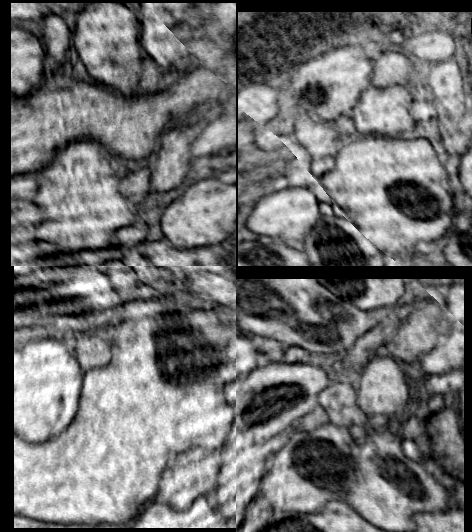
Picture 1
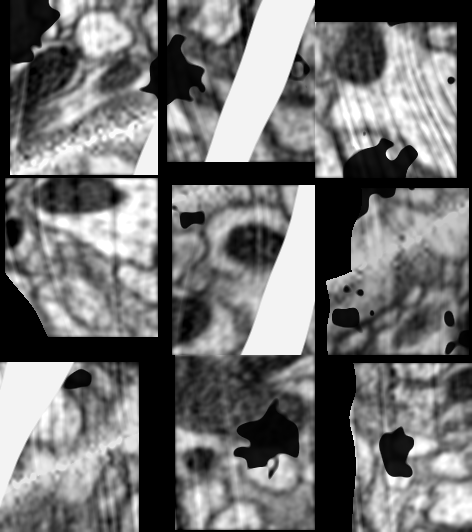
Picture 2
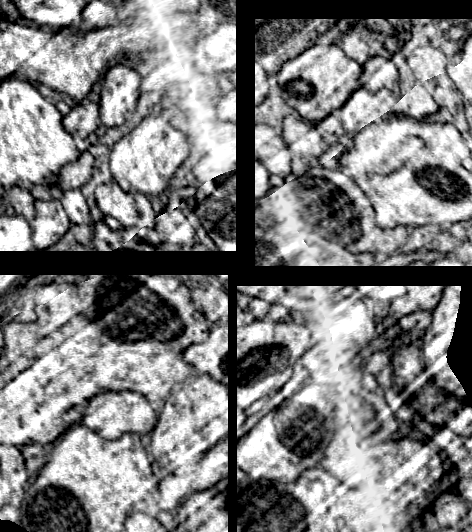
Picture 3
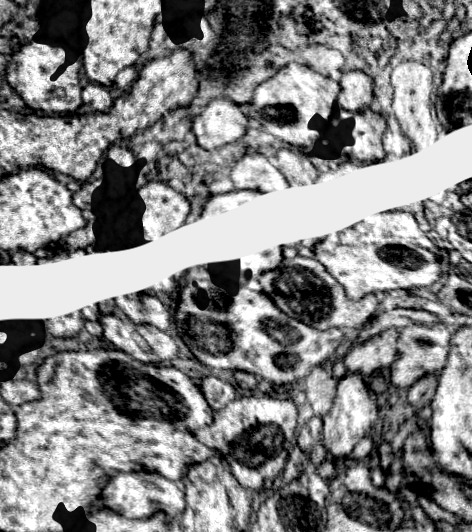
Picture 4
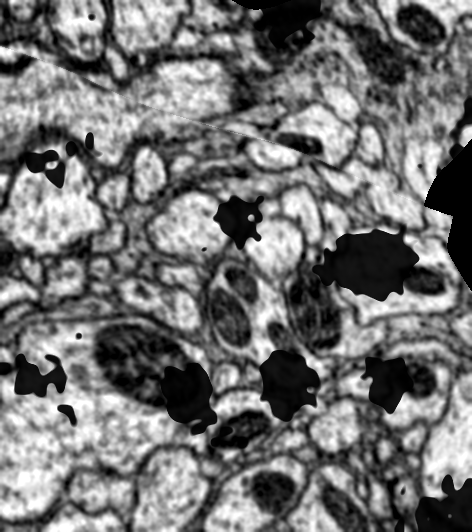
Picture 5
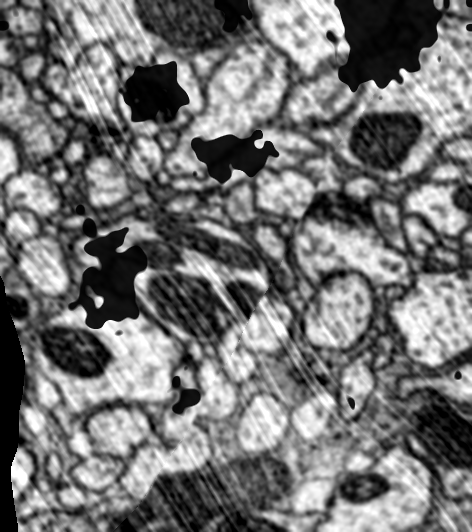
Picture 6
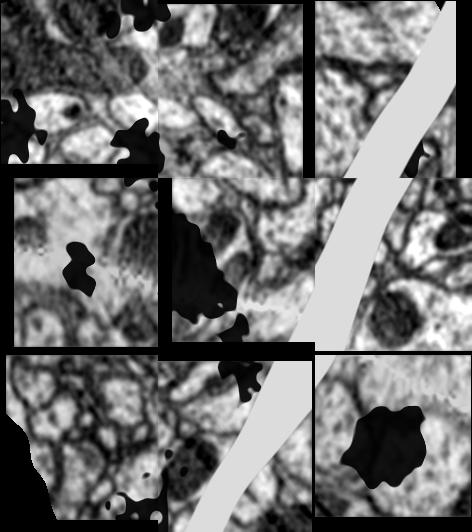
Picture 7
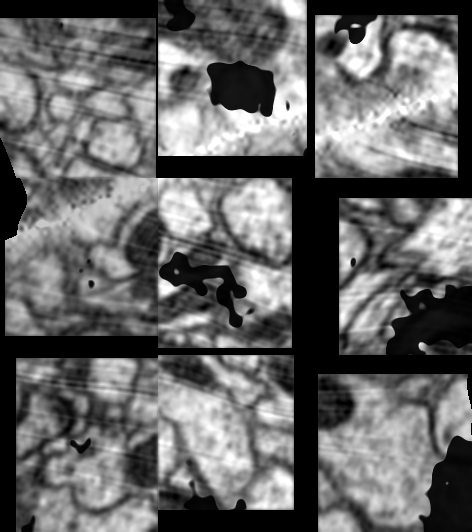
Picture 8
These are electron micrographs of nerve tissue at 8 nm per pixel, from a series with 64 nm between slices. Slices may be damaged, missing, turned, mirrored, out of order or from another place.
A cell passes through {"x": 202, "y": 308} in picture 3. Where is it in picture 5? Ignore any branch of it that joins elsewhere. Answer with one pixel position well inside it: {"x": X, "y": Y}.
{"x": 227, "y": 376}

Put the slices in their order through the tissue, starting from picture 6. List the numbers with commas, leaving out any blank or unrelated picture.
6, 7, 8, 2, 1, 3, 4, 5

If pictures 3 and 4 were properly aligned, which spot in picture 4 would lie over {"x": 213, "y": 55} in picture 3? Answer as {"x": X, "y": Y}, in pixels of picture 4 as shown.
{"x": 213, "y": 132}

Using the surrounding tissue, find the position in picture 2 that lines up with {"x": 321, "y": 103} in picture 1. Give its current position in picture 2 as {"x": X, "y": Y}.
{"x": 196, "y": 469}

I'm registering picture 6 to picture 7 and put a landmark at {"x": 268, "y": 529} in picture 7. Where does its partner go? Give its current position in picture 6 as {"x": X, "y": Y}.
{"x": 172, "y": 39}

